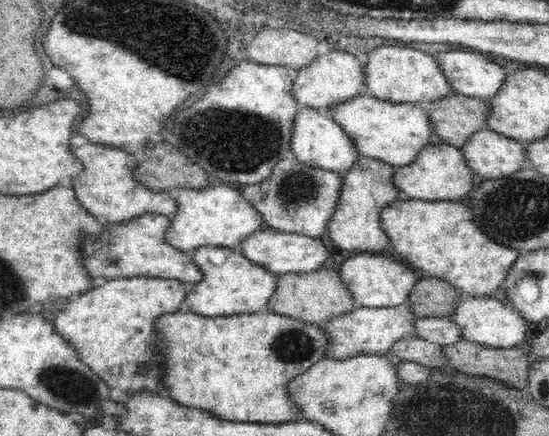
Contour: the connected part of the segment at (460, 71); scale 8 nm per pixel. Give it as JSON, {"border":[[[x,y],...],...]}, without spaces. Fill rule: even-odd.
{"border":[[[445,52],[436,60],[457,95],[489,100],[506,78],[504,68],[475,52]]]}

